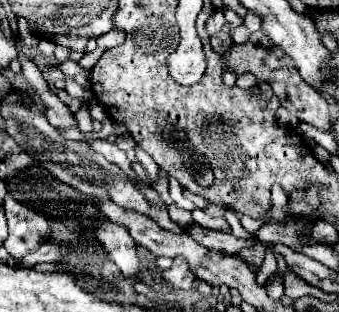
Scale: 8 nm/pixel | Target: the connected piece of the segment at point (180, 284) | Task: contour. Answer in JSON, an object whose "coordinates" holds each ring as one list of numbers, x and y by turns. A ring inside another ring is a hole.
{"coordinates":[[174,263,170,269,162,271,162,279,178,289,190,289,196,277,192,275,188,263]]}

